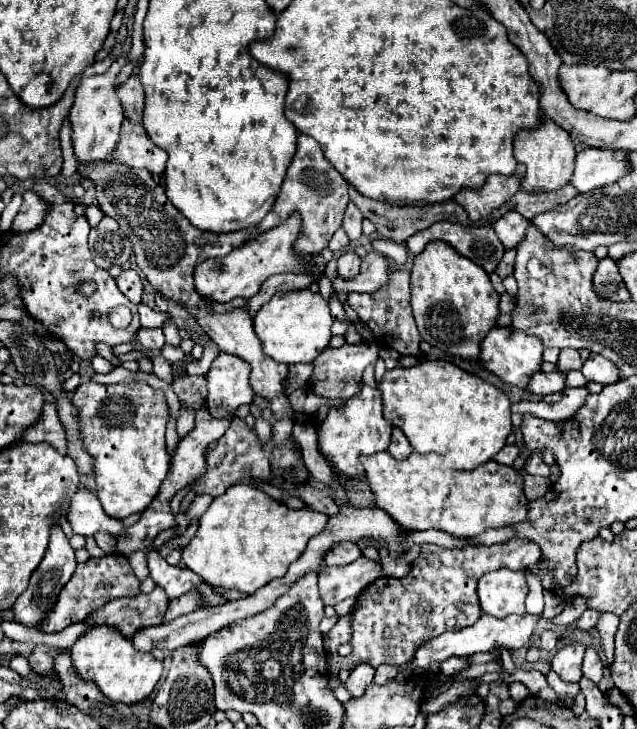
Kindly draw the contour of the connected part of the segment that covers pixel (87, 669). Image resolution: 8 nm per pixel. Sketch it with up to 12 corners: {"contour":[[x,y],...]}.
{"contour":[[114,627],[72,647],[76,675],[114,703],[150,697],[162,663]]}

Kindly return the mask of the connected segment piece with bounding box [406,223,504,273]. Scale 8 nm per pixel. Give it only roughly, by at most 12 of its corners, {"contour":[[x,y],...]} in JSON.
{"contour":[[434,223],[408,237],[418,255],[434,239],[450,243],[486,273],[494,273],[504,245],[492,225]]}

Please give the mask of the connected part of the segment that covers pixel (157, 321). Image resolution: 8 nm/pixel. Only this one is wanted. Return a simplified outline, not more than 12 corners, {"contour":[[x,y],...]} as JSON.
{"contour":[[138,305],[142,327],[164,327],[172,315]]}

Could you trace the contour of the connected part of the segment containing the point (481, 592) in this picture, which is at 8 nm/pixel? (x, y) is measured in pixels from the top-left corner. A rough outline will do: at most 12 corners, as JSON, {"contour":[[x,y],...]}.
{"contour":[[498,569],[478,581],[480,609],[524,615],[524,571]]}

